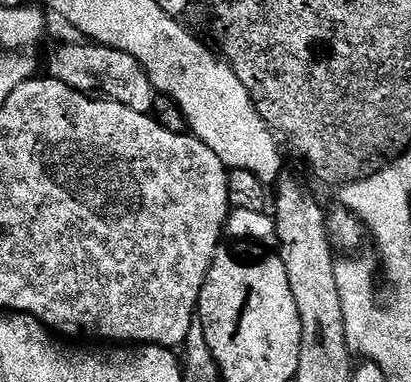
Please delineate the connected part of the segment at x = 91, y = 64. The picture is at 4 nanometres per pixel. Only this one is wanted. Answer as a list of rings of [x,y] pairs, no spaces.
[[[98,44],[83,45],[87,46],[57,47],[51,54],[50,77],[56,78],[60,86],[68,86],[77,92],[90,94],[96,98],[106,98],[108,102],[125,104],[133,108],[133,112],[151,114],[157,91],[143,65],[133,60],[133,56],[117,48]]]

